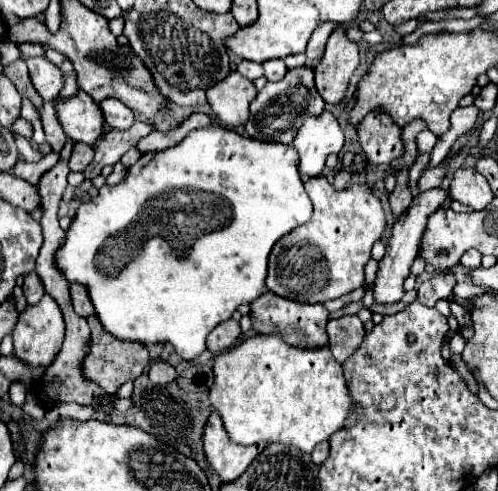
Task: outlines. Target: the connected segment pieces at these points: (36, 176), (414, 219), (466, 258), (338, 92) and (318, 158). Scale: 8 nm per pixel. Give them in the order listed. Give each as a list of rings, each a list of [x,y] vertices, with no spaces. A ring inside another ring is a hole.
[[[48,153],[48,155],[44,155],[44,157],[42,157],[42,159],[37,163],[18,161],[18,165],[14,167],[14,175],[18,175],[18,177],[26,179],[28,183],[36,185],[36,183],[40,181],[40,177],[42,177],[42,175],[44,175],[52,165],[56,165],[58,157],[60,157],[58,153]]]
[[[428,189],[424,193],[420,193],[412,205],[408,207],[408,211],[394,223],[392,227],[392,237],[388,241],[388,247],[386,247],[386,255],[384,259],[380,261],[380,267],[378,267],[378,277],[376,277],[376,285],[374,285],[374,299],[378,303],[396,303],[402,299],[404,295],[404,279],[410,275],[410,267],[412,267],[412,261],[416,259],[416,255],[420,253],[420,241],[422,241],[422,235],[426,231],[426,223],[428,223],[428,217],[438,209],[442,207],[446,201],[450,199],[450,191],[446,189]]]
[[[474,249],[466,251],[466,253],[462,255],[462,259],[460,259],[460,263],[462,263],[464,267],[468,267],[468,269],[478,269],[478,267],[480,267],[480,261],[482,261],[482,255],[480,255],[478,251],[474,251]]]
[[[336,29],[326,45],[322,61],[314,67],[316,89],[320,97],[330,103],[342,103],[350,77],[358,67],[358,47],[346,37],[346,29]]]
[[[324,111],[320,119],[308,117],[294,139],[294,149],[300,157],[300,173],[316,177],[324,169],[324,161],[330,153],[340,151],[344,145],[344,133],[332,113]]]

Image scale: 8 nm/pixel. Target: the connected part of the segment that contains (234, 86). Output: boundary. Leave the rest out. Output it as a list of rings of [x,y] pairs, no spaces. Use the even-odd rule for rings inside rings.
[[[232,71],[230,77],[206,91],[208,103],[216,117],[226,125],[244,125],[248,119],[248,105],[256,97],[256,87],[250,79]]]

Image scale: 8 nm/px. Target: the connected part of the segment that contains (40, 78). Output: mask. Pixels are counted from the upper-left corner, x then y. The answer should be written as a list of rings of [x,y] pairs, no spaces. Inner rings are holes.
[[[44,57],[26,59],[26,63],[28,63],[32,85],[40,93],[40,97],[50,101],[58,99],[60,89],[64,87],[64,73],[60,71],[60,67]]]

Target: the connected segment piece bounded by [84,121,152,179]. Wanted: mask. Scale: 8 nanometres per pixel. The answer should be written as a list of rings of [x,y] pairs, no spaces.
[[[134,121],[134,125],[130,129],[124,129],[124,131],[108,131],[104,135],[104,139],[96,145],[96,155],[92,159],[92,163],[86,167],[84,171],[84,177],[86,179],[92,179],[92,177],[98,177],[104,169],[104,165],[114,165],[120,161],[120,157],[130,149],[130,147],[136,147],[138,141],[142,137],[146,137],[148,133],[152,131],[152,127],[148,127],[146,123],[142,121]]]

